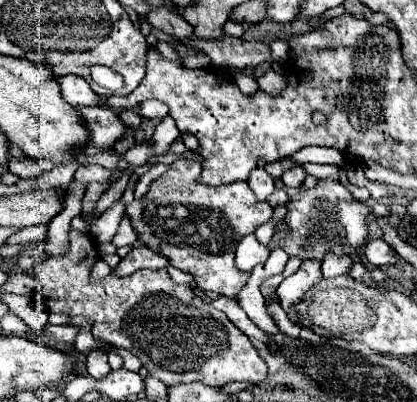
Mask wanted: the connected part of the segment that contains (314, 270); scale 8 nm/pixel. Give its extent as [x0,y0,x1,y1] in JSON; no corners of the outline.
[277,261,321,317]

